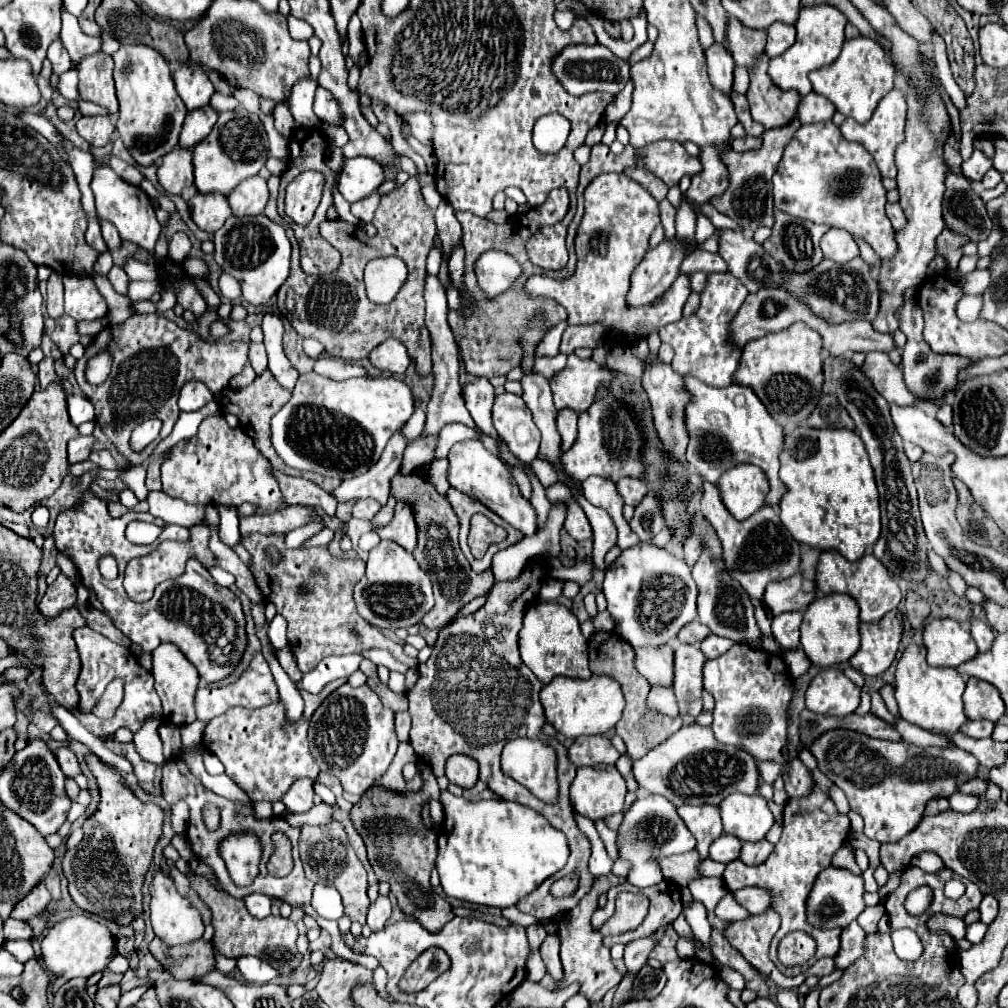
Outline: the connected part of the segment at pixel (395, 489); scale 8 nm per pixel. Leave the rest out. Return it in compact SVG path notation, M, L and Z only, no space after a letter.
M397 473L391 479L391 495L397 501L405 501L413 509L413 517L417 523L417 547L413 551L413 557L417 559L419 567L431 577L433 593L435 593L435 607L423 617L423 625L427 629L441 629L449 623L449 619L471 599L487 593L493 585L493 573L491 569L483 573L475 573L465 559L457 535L459 535L459 517L455 515L451 503L447 497L439 495L437 489L431 485L431 481L417 473Z

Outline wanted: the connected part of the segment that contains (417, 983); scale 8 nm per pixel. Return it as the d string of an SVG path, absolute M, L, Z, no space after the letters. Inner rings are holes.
M431 947L427 951L423 951L409 965L409 971L405 971L403 979L399 981L399 989L405 993L417 993L417 991L425 989L431 981L435 981L437 975L441 975L441 971L449 971L449 967L451 967L449 955L443 949ZM433 959L437 959L435 969L431 969Z

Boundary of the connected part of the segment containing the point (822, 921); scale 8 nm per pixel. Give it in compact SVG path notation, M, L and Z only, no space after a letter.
M829 865L825 871L821 871L821 875L817 875L817 883L809 893L809 923L815 927L847 927L865 909L863 893L865 887L861 875Z

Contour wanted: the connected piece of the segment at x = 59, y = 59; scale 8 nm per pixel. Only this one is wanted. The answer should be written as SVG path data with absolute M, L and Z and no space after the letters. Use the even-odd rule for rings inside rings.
M57 41L57 43L51 43L49 45L49 51L47 51L47 59L51 61L51 67L53 67L53 75L61 75L69 69L71 65L71 57L69 53L65 51L63 43Z

